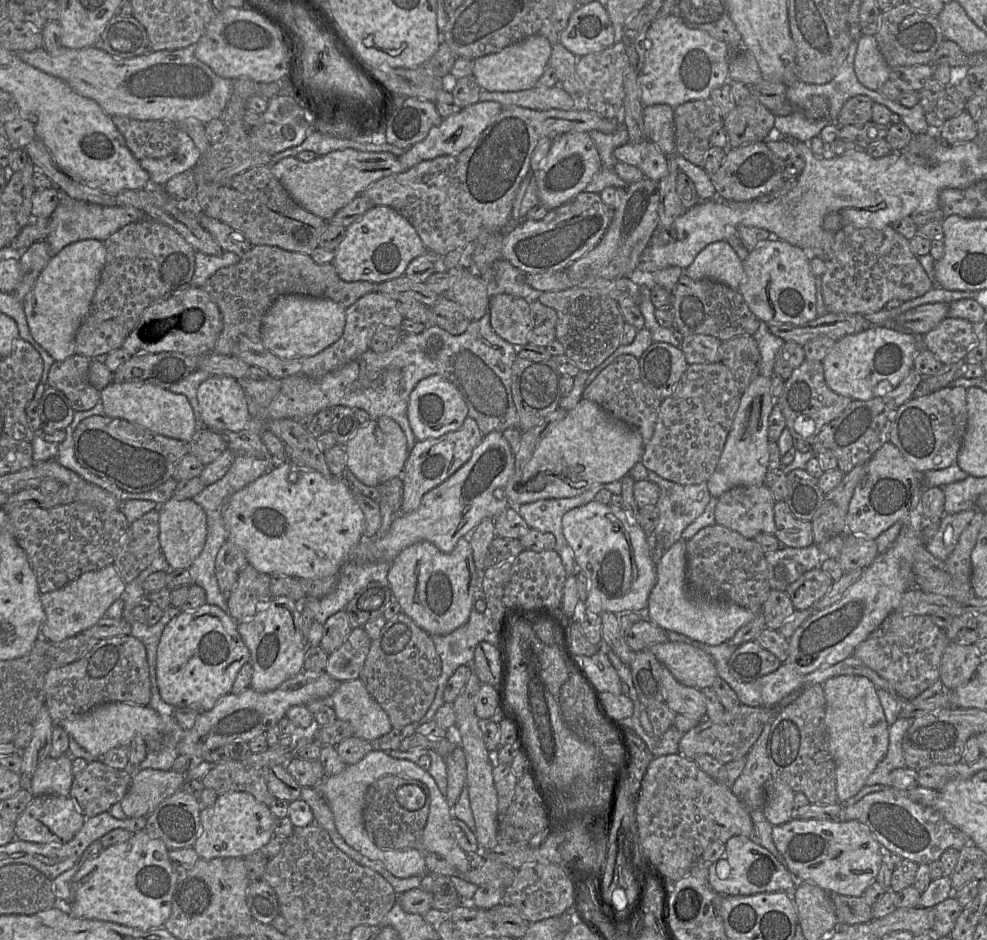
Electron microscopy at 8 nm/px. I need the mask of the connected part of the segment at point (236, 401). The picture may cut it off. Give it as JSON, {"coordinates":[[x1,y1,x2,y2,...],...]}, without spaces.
{"coordinates":[[210,376,197,390,202,423,215,432,250,428,247,396,240,382,228,376]]}

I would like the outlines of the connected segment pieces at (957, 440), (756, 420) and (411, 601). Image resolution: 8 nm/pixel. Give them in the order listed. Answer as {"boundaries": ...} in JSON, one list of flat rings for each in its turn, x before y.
{"boundaries":[[[947,386,922,397,913,397,897,411,889,440,906,461,922,475,957,463,967,425,967,389]],[[758,375,741,393,738,410,727,436,715,471,706,481,712,497,720,498,725,492,740,485,762,485,768,470,768,425,775,405,771,394,771,378]],[[462,537,450,553,441,552,428,541,410,545,401,551,391,563,387,578,394,601,399,603,402,612,409,616,427,634,447,635,464,625,469,619,475,601,484,598,482,576,483,573,480,573,474,564,470,543]]]}

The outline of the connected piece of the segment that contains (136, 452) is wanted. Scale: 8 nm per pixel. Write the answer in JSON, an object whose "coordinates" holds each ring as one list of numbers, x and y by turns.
{"coordinates":[[94,415,66,435,56,460,84,480,111,491,115,486,130,493,145,493,173,478,179,462,188,454,188,442,156,434,124,419]]}

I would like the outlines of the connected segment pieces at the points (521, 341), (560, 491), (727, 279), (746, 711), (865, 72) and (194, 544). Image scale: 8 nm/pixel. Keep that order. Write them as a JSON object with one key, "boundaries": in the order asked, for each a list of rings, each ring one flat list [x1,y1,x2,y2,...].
{"boundaries":[[[499,293,491,296,488,312,490,325,499,337,515,347,528,344,528,336,535,328,530,303,511,294]],[[582,399,538,444,522,471,515,472,508,481,504,490,508,506,517,509,522,504,537,500,570,498,584,493,596,484,621,481,641,461,644,446,637,430,615,420,595,402]],[[726,240,709,243,684,269,692,279,709,278,738,289,743,280,743,261]],[[793,692,784,697,775,707,752,707,740,704,737,708,725,711,720,722,714,723,704,718,696,727,685,732,679,742,678,753,694,760,701,754,708,754,725,764,746,757,765,724,771,721,786,705,795,700,801,692]],[[863,34,859,39,854,70,863,86,881,93,881,87,890,78,892,69,884,59,874,35]],[[174,497,158,507,159,541,161,552,172,569,188,569,202,552,207,535,206,515,201,506,192,499,177,500]]]}

